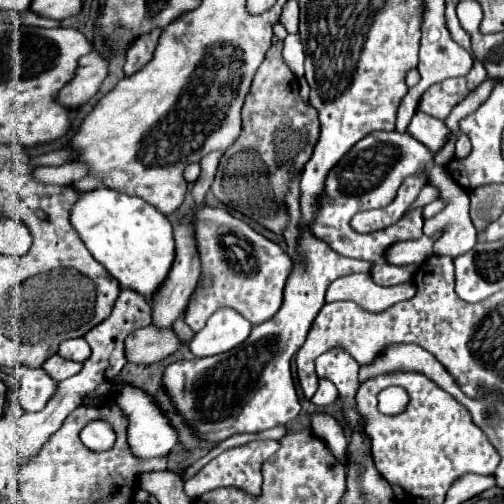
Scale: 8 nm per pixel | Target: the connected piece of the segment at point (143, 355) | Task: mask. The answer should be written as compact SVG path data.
M147 325L127 337L125 353L127 353L127 361L131 361L131 363L151 365L151 363L157 363L157 361L169 357L183 345L185 345L185 341L181 341L175 335L173 327L163 329L163 327Z

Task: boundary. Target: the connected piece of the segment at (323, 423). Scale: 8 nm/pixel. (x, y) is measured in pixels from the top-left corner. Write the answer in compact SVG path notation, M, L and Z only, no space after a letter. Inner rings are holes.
M315 413L311 421L313 421L315 435L327 443L327 447L331 449L331 453L343 465L347 465L347 439L345 439L343 427L333 417L329 417L325 413Z

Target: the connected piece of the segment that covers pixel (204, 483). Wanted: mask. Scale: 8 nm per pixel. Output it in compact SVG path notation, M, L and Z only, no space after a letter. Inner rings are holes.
M251 441L247 445L227 449L221 455L217 455L215 459L211 459L199 473L195 473L185 483L185 493L195 499L217 487L237 487L251 495L259 495L261 493L261 463L265 459L269 459L277 449L279 449L277 441Z

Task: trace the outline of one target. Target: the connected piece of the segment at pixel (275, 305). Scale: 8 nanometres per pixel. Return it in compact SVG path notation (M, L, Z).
M205 205L197 217L197 247L201 255L201 271L211 273L211 287L195 291L189 301L185 323L197 333L207 319L221 307L231 307L253 325L271 319L283 303L283 287L291 271L289 255L267 237L253 231L241 219L235 219L225 209Z

